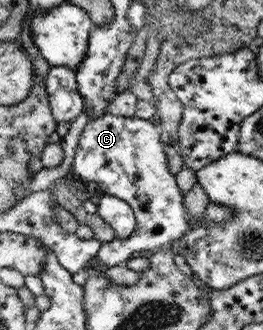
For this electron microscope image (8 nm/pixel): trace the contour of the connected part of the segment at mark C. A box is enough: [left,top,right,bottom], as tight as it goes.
[71,113,234,270]

